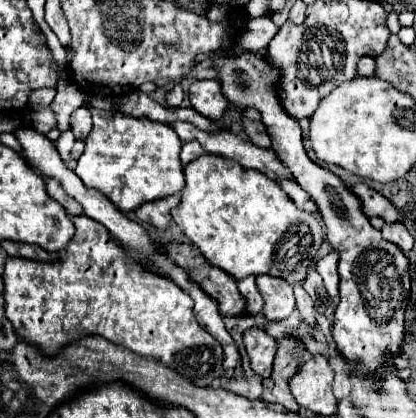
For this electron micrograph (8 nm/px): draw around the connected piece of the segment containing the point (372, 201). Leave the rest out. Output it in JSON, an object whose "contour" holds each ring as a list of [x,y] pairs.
{"contour":[[[358,183],[352,187],[352,191],[358,195],[358,199],[362,201],[362,211],[366,217],[382,217],[386,223],[398,221],[400,213],[396,211],[396,207],[378,191],[370,189],[366,183]]]}

